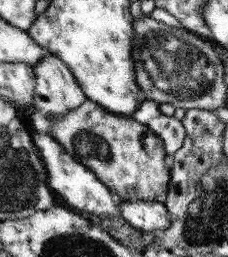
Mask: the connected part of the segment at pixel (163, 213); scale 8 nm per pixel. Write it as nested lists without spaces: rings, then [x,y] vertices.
[[[118,199],[118,203],[122,218],[136,229],[150,232],[158,229],[166,230],[172,225],[166,205],[156,199],[137,201]]]

